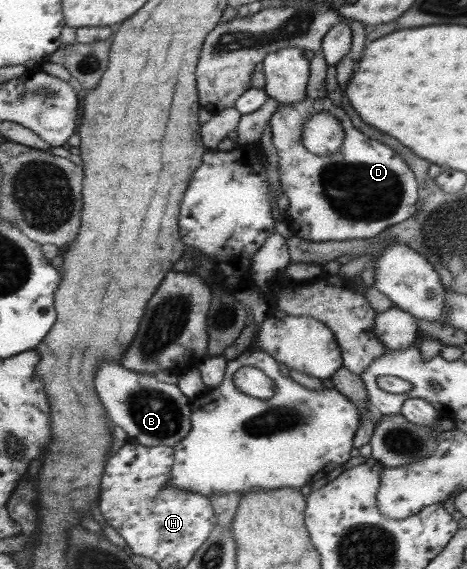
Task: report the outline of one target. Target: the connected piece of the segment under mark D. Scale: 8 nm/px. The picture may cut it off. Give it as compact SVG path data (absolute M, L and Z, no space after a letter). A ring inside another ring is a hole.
M329 95L318 100L309 96L303 102L283 104L273 116L272 130L274 144L280 157L278 173L282 191L290 201L290 209L287 211L289 226L295 235L314 242L373 238L383 230L391 229L397 223L415 215L419 191L413 170L407 167L401 155L395 153L391 147L385 147L385 143L379 143L355 129L345 109L335 105ZM321 111L337 116L344 128L344 146L337 154L313 155L304 143L304 127L307 127L313 115Z

